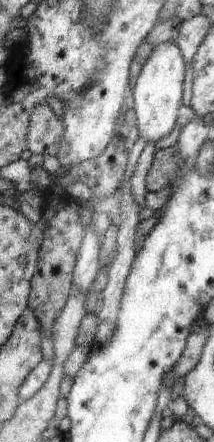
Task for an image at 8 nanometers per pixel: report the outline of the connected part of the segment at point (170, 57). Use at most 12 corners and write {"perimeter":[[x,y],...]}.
{"perimeter":[[160,43],[137,76],[137,137],[168,136],[182,105],[185,64]]}

